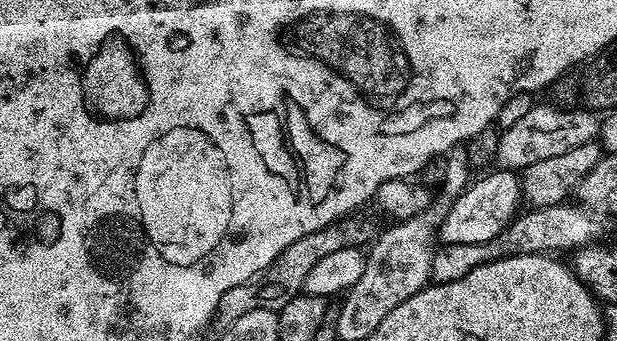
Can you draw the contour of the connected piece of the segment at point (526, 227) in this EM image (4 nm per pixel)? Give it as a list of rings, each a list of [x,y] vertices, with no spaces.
[[[567,206],[537,207],[526,210],[525,215],[520,214],[512,219],[511,224],[504,231],[497,233],[497,237],[493,237],[493,241],[481,241],[477,245],[449,243],[440,246],[431,256],[430,282],[461,281],[461,277],[465,277],[465,273],[473,273],[473,269],[477,269],[481,265],[514,255],[541,255],[571,250],[574,252],[590,240],[587,238],[591,235],[591,223],[586,219],[588,216],[582,210],[579,212]]]

